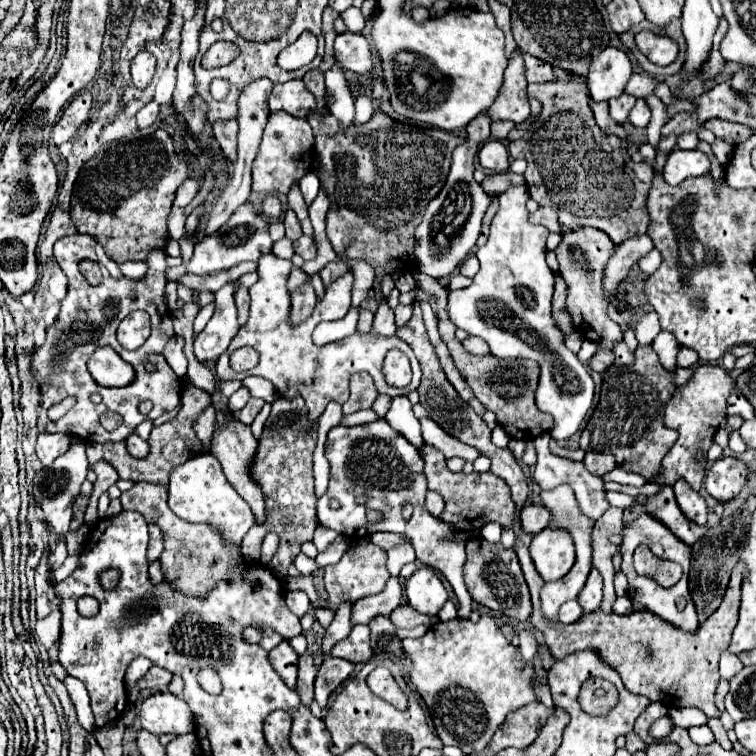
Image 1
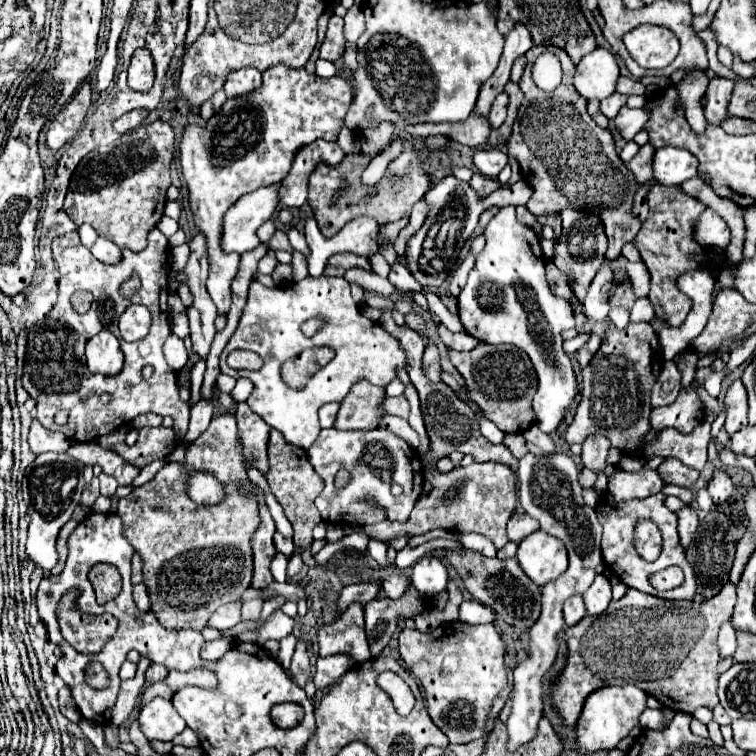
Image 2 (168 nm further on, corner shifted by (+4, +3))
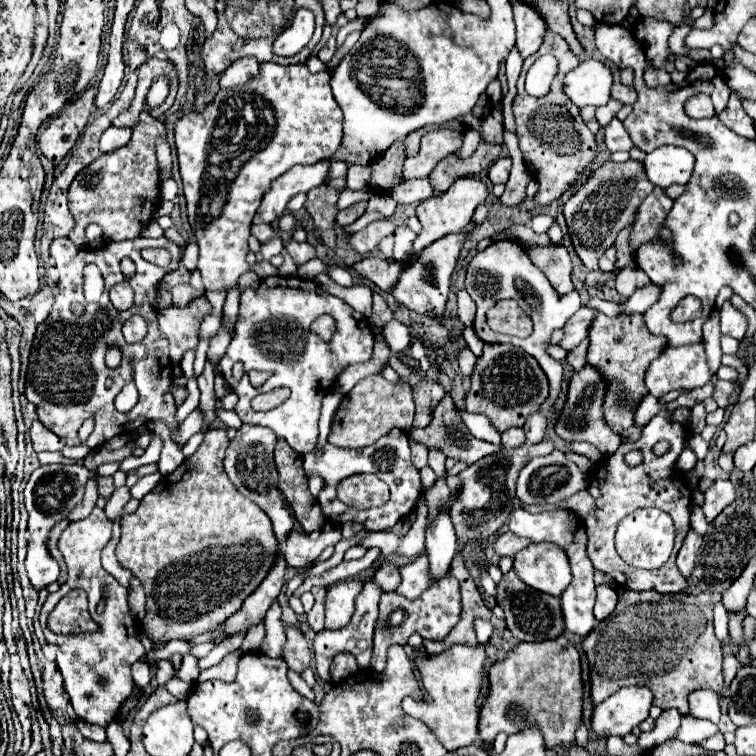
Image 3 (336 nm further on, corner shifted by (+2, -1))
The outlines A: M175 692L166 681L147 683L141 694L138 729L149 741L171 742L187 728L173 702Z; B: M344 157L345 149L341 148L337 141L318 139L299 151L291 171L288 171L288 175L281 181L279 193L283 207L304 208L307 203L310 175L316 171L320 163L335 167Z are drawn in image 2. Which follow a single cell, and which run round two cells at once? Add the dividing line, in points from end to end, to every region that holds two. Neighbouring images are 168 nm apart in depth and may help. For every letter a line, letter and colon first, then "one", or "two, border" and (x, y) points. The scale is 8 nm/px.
A: two, border (170, 700), (156, 696), (141, 709)
B: one

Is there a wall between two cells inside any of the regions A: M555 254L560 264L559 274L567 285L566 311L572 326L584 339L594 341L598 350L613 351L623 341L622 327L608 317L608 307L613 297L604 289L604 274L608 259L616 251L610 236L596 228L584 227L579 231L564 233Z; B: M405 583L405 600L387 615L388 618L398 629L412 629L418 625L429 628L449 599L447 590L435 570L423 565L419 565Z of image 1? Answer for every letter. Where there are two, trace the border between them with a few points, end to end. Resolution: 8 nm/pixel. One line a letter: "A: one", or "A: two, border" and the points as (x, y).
A: one
B: two, border (405, 599), (413, 609), (418, 610), (426, 617), (436, 619)

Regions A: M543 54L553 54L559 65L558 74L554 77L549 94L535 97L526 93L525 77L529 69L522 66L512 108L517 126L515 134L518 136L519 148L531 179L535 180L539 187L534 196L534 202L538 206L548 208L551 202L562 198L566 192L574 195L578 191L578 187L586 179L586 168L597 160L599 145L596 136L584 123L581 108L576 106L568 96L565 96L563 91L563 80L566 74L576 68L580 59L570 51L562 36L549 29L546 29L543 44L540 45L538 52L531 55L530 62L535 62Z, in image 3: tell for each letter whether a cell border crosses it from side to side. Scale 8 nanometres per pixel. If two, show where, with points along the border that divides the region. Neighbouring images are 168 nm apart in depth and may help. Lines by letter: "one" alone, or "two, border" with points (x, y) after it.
A: one

